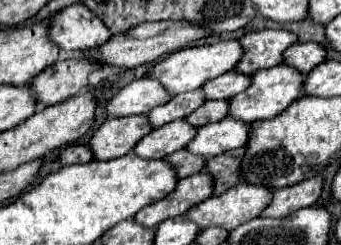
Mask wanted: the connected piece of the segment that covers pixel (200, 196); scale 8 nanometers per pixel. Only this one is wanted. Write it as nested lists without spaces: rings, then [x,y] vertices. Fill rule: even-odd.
[[[205,172],[193,174],[189,178],[179,180],[177,188],[171,194],[167,194],[167,198],[161,198],[161,200],[141,208],[133,216],[133,220],[145,228],[153,228],[167,218],[185,214],[191,206],[209,198],[211,190],[213,190],[213,184],[211,184],[209,174],[205,174]]]

